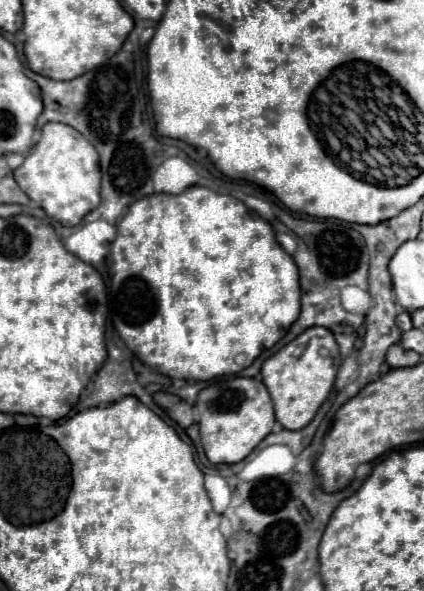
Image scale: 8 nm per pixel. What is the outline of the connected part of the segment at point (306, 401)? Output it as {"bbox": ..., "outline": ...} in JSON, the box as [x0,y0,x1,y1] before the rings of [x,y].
{"bbox":[262,327,342,431],"outline":[[[310,327],[262,365],[262,381],[274,401],[276,419],[290,431],[306,427],[328,399],[342,359],[336,339],[326,327]]]}

